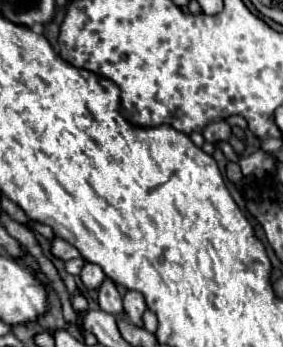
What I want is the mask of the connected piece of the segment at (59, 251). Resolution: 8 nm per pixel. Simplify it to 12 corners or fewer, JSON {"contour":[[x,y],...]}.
{"contour":[[63,238],[51,240],[51,254],[63,262],[79,252]]}

